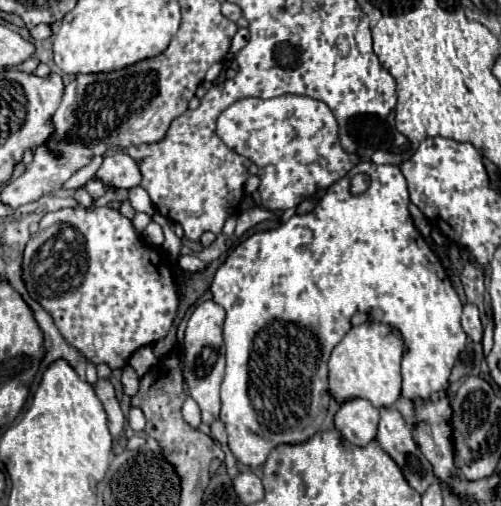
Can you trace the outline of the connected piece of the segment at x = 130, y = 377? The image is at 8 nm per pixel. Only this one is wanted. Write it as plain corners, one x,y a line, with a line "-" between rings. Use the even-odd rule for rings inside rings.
127,365
127,367
123,369
121,383
123,383
123,391
125,391
127,395
135,395
135,393
139,391
139,377
137,377
137,373
135,373
133,367

